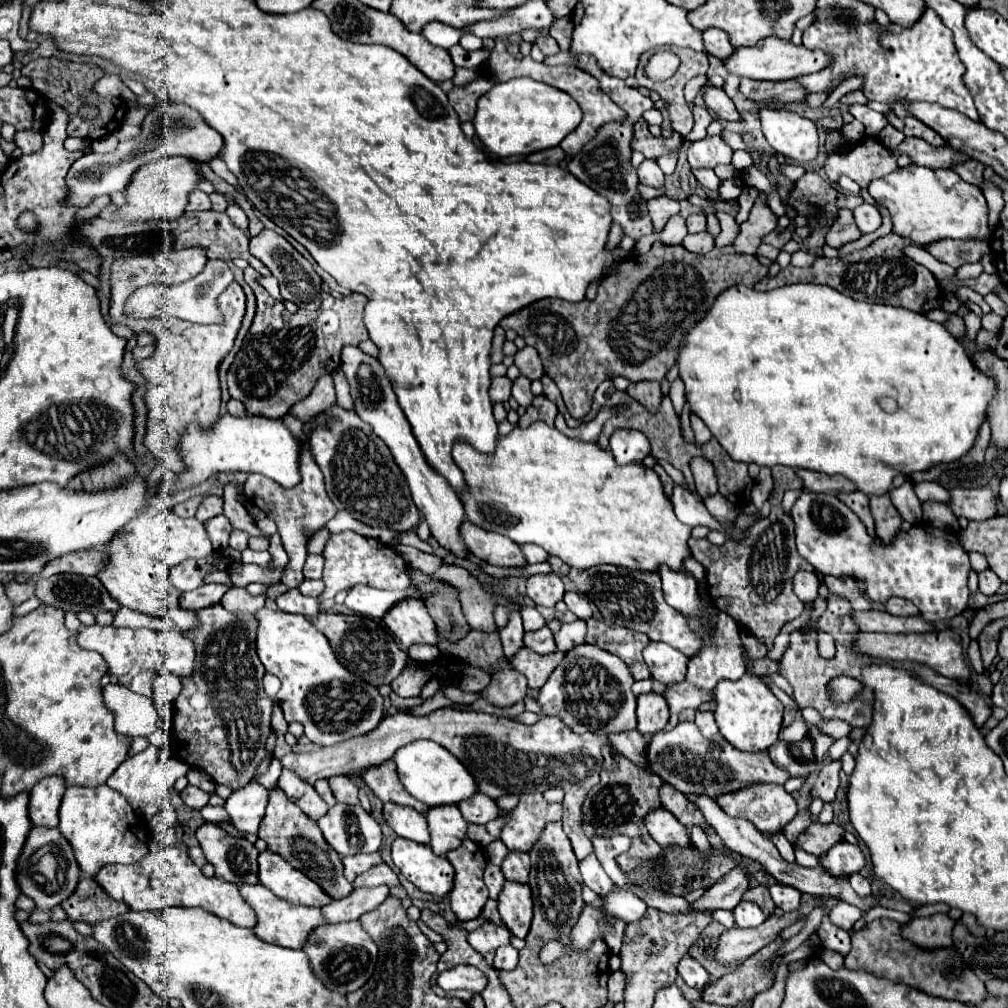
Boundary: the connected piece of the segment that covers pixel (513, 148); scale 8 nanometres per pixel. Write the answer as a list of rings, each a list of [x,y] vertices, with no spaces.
[[[518,77],[494,85],[478,99],[472,125],[476,129],[478,139],[490,153],[498,157],[508,157],[530,153],[530,147],[532,151],[556,147],[570,131],[580,125],[580,121],[582,111],[578,103],[570,99],[570,95],[530,77]]]

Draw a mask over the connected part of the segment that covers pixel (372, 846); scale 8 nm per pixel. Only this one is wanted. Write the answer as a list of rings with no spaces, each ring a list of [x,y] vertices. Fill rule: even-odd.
[[[336,803],[322,819],[318,819],[318,827],[330,847],[342,857],[374,853],[382,843],[380,825],[360,805]]]

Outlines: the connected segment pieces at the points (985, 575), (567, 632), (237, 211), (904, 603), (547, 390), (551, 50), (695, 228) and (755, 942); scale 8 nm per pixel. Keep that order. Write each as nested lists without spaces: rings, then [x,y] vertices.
[[[986,569],[986,571],[980,571],[978,573],[978,581],[980,581],[980,591],[984,595],[994,595],[1000,587],[1000,577],[992,571],[992,569]]]
[[[576,619],[574,623],[566,623],[562,625],[562,629],[556,633],[556,645],[560,651],[570,651],[572,647],[576,647],[578,643],[582,643],[586,639],[586,621]]]
[[[228,205],[226,215],[230,217],[230,221],[232,221],[242,233],[248,235],[248,217],[246,217],[246,213],[244,213],[238,205]]]
[[[890,597],[884,607],[886,607],[888,613],[900,615],[900,617],[914,617],[914,615],[920,615],[918,607],[916,607],[914,603],[910,603],[908,599],[902,599],[902,597]]]
[[[542,375],[542,385],[544,385],[544,395],[546,397],[550,397],[558,407],[564,407],[564,403],[562,403],[562,397],[560,397],[560,391],[558,391],[558,387],[552,383],[552,379],[548,377],[548,375]]]
[[[538,35],[538,37],[536,37],[536,43],[538,43],[538,47],[542,49],[542,53],[544,53],[544,55],[556,55],[556,53],[560,51],[558,43],[556,43],[550,35],[548,35],[548,37]]]
[[[694,213],[686,219],[686,227],[688,227],[688,233],[700,233],[700,231],[706,231],[706,215],[704,213]]]
[[[792,911],[792,913],[784,913],[782,917],[770,915],[762,925],[758,925],[754,929],[740,929],[740,927],[726,929],[718,937],[718,945],[714,949],[714,961],[720,965],[744,961],[746,957],[754,955],[764,945],[774,941],[778,937],[778,933],[782,929],[786,929],[788,925],[792,925],[794,921],[798,921],[798,917],[800,917],[800,913]]]

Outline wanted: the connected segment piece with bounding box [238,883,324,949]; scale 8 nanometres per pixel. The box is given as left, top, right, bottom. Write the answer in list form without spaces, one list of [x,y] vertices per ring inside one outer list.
[[[242,883],[240,887],[240,895],[242,899],[254,909],[256,913],[256,925],[252,927],[254,935],[264,939],[266,943],[274,943],[274,945],[282,945],[282,947],[290,947],[290,949],[300,949],[302,943],[306,941],[308,933],[312,929],[316,929],[318,925],[324,925],[324,919],[320,915],[318,907],[306,907],[306,905],[290,905],[282,899],[278,899],[270,889],[262,887],[262,885],[250,885],[250,883]]]

